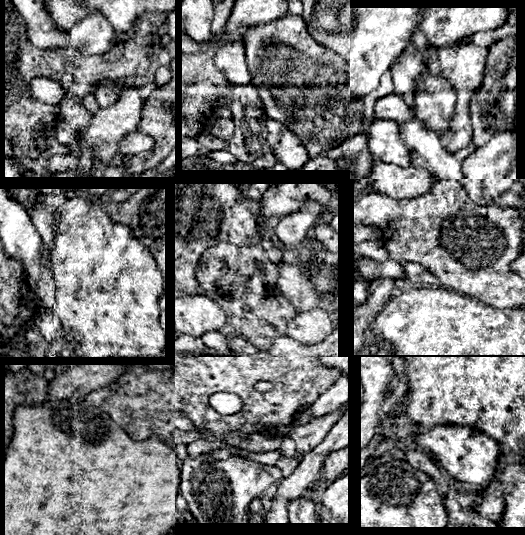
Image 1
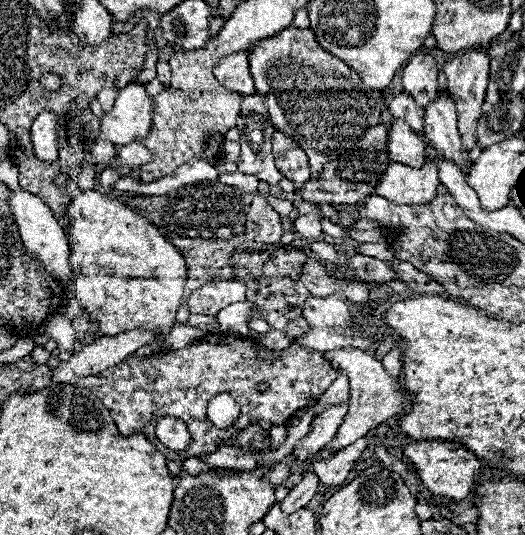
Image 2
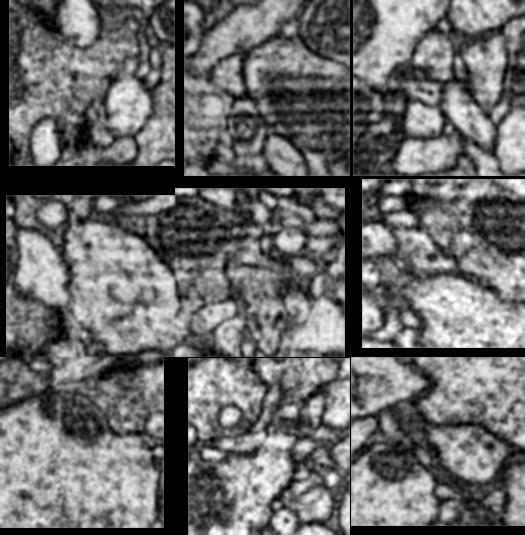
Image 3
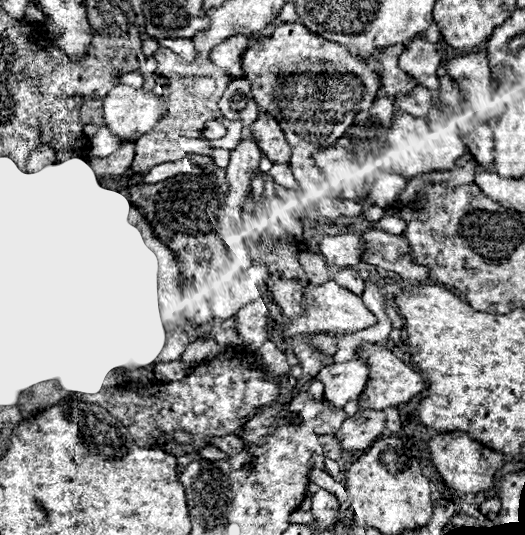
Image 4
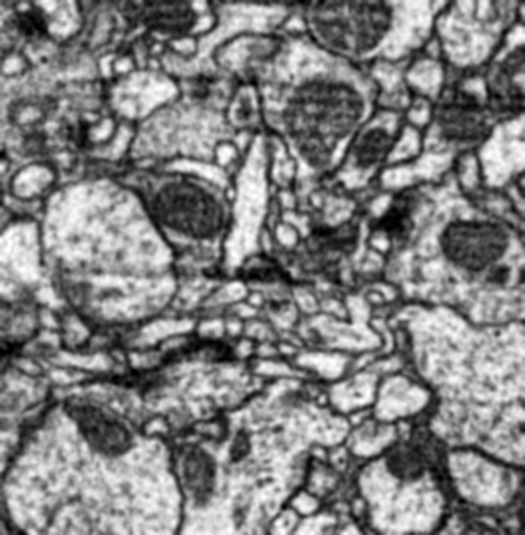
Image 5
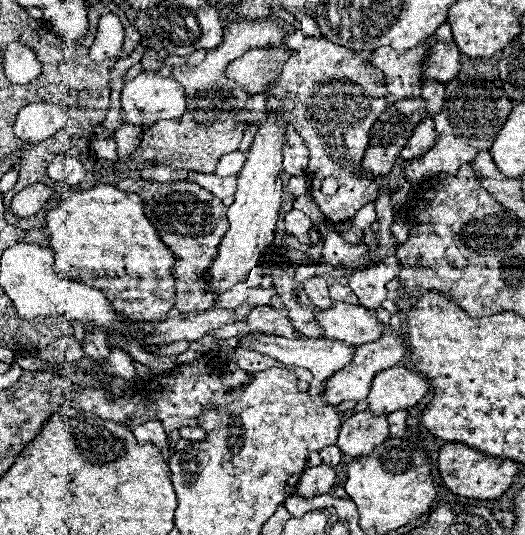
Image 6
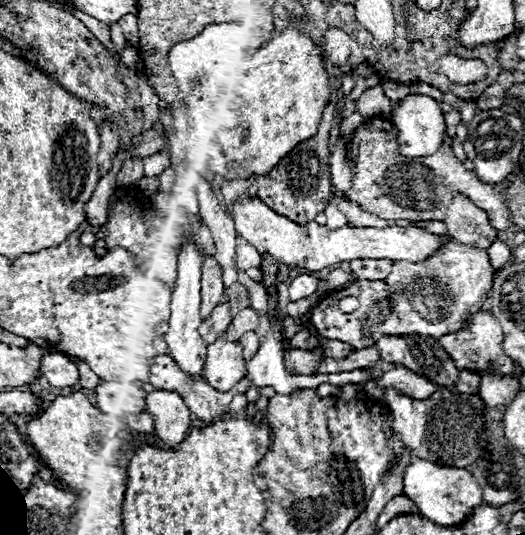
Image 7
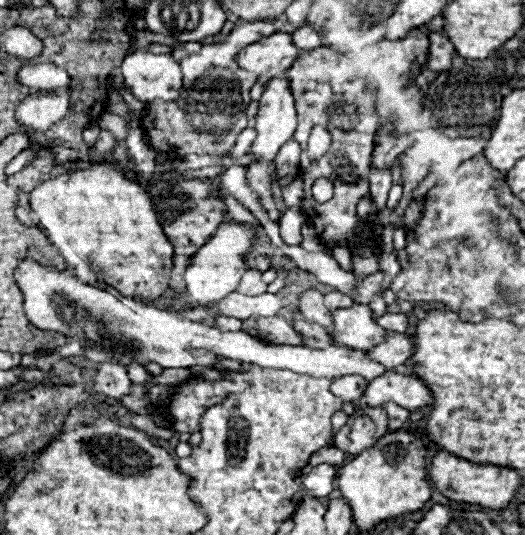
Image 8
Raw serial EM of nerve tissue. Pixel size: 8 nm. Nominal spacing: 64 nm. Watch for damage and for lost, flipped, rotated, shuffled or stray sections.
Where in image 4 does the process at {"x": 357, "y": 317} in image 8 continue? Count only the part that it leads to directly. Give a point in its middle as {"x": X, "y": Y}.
{"x": 333, "y": 308}

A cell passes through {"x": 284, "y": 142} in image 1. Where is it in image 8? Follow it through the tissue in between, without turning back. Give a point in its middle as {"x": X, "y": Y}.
{"x": 288, "y": 161}

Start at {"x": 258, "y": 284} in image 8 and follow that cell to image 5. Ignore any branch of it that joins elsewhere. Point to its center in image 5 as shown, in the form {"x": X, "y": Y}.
{"x": 236, "y": 289}

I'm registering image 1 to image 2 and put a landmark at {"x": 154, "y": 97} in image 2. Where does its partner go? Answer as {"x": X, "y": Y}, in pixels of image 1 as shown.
{"x": 152, "y": 93}

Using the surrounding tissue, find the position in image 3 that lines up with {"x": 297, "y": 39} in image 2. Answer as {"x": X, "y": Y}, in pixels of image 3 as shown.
{"x": 284, "y": 45}

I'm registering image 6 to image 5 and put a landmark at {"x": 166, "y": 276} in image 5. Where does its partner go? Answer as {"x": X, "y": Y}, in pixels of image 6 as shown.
{"x": 170, "y": 281}

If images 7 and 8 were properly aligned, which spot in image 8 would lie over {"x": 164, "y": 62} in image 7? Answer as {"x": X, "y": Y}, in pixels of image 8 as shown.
{"x": 42, "y": 333}

